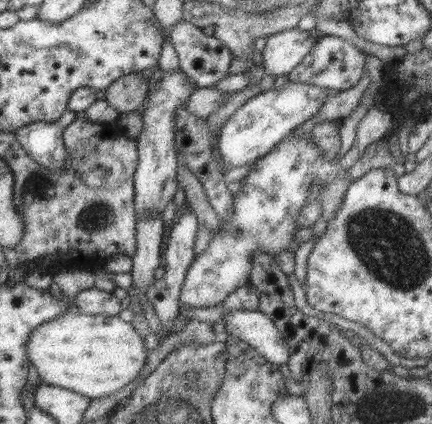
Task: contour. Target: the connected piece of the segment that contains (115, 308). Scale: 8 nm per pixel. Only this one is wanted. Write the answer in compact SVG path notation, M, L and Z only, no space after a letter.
M96 287L80 290L75 294L72 303L85 314L117 315L125 306L113 293L99 290Z

